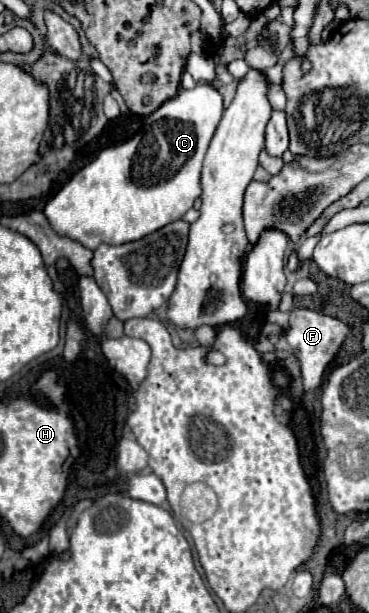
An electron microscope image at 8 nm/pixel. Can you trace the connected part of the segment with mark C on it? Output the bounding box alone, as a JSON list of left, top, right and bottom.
[44,83,224,249]

